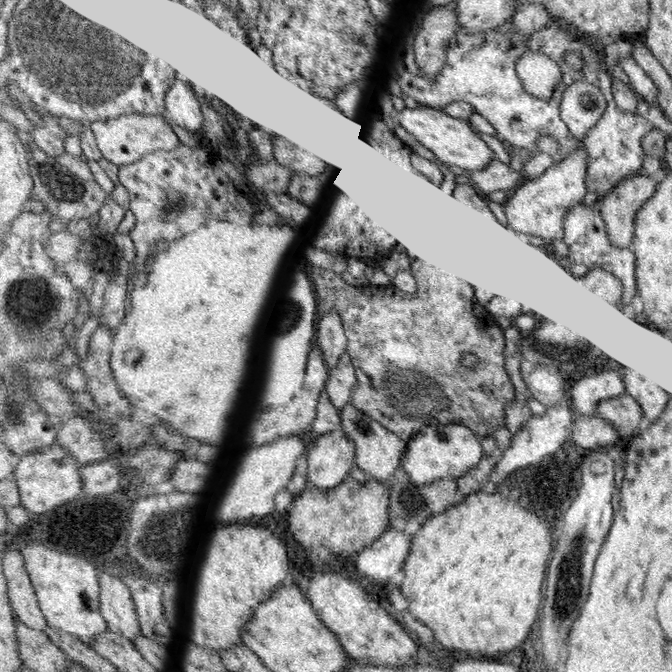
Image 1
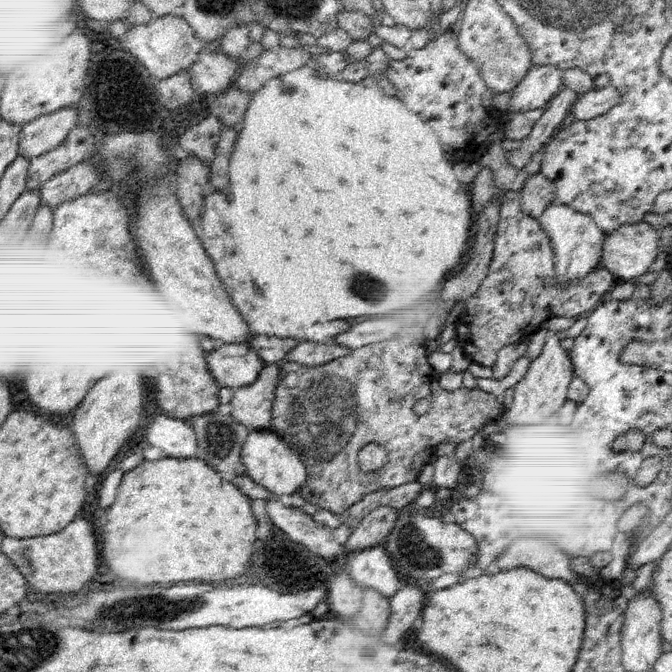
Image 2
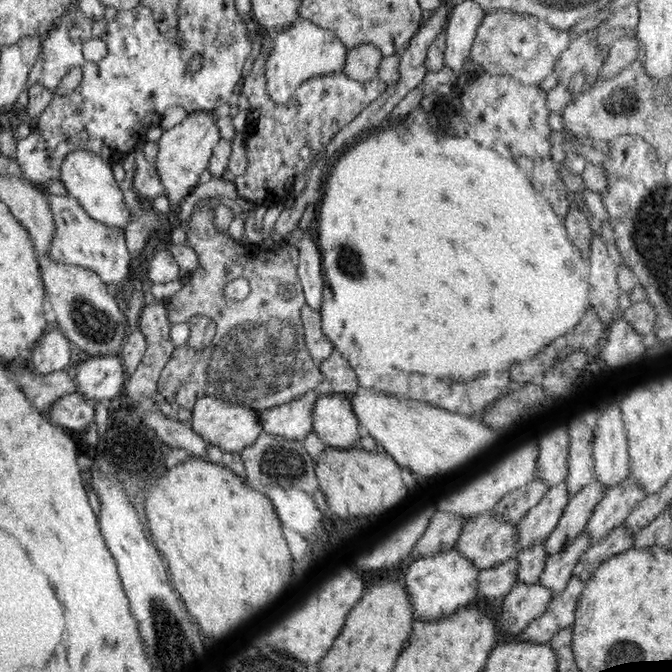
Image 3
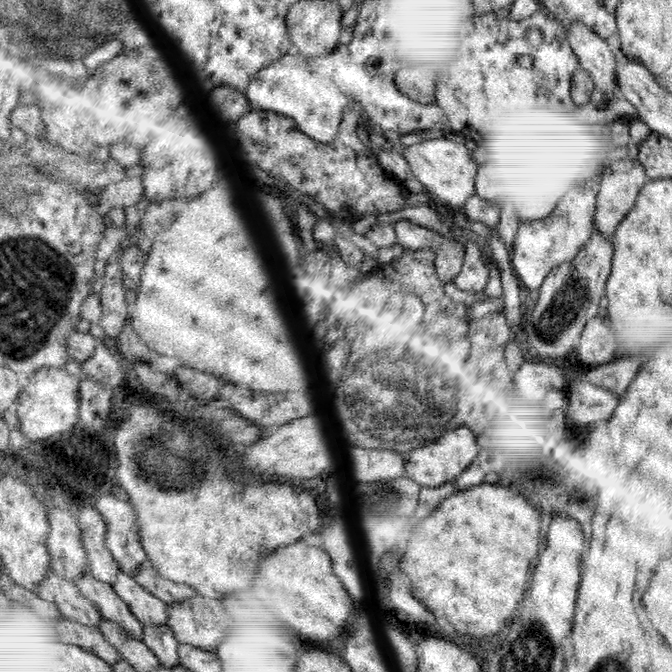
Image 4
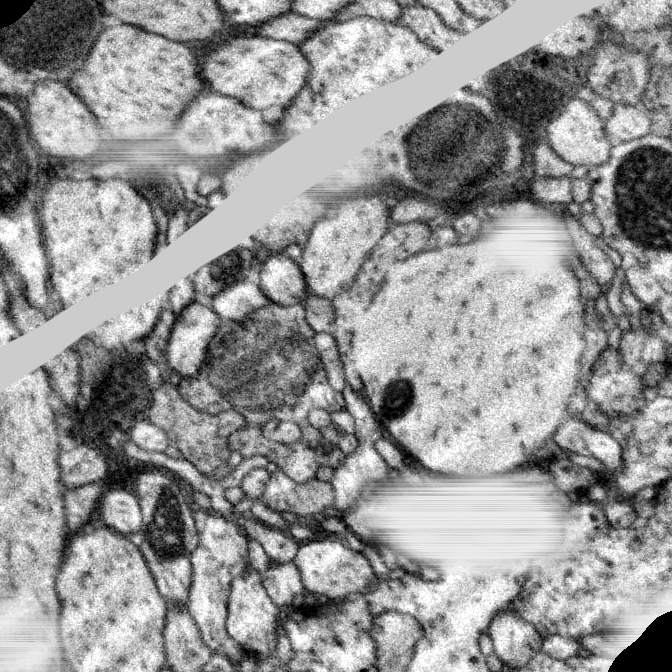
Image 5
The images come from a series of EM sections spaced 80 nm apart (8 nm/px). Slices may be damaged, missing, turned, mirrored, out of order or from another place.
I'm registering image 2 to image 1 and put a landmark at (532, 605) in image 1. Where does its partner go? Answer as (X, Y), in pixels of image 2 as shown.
(158, 578)

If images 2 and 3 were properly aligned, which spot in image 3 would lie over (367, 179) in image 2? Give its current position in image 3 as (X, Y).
(457, 225)

